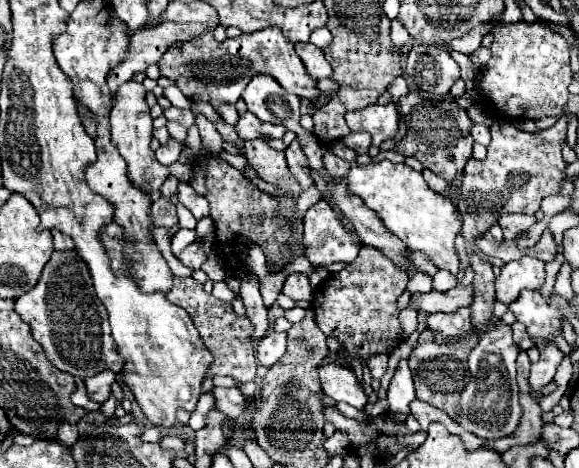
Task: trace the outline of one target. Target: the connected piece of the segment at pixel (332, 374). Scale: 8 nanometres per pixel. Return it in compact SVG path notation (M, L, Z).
M330 362L320 366L318 372L320 372L320 382L326 396L330 396L336 402L346 402L358 410L364 410L368 396L358 384L350 368L344 368L338 362Z

